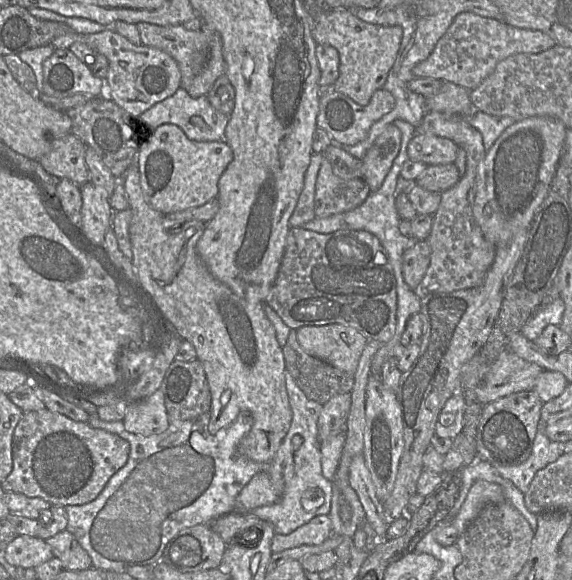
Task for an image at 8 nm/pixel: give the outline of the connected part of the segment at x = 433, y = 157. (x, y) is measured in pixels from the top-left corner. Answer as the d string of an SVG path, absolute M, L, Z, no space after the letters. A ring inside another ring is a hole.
M417 132L407 146L408 159L427 166L454 163L458 145L452 140Z

